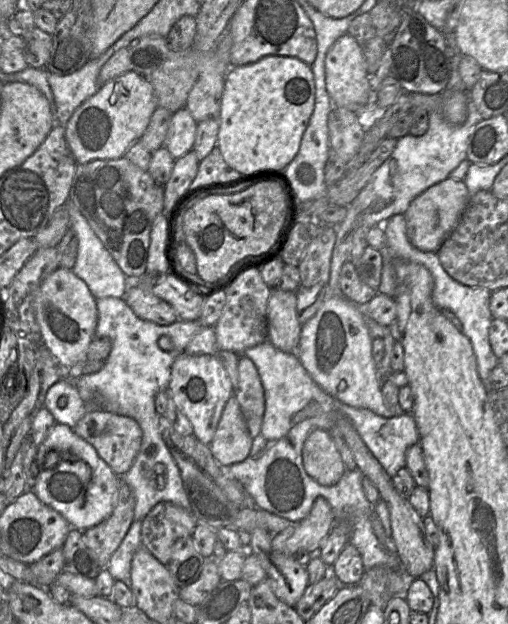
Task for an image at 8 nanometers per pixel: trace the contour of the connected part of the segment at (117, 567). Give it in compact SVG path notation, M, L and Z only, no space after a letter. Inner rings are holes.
M134 520L117 550L111 556L106 569L115 580L131 586L131 563L134 553L141 546L142 522Z

